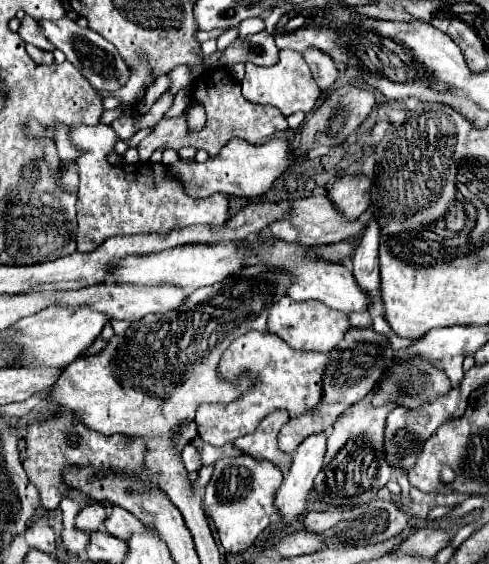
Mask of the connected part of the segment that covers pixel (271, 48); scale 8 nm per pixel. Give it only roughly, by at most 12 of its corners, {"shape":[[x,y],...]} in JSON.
{"shape":[[269,33],[237,37],[221,55],[219,67],[237,63],[269,67],[279,49]]}

